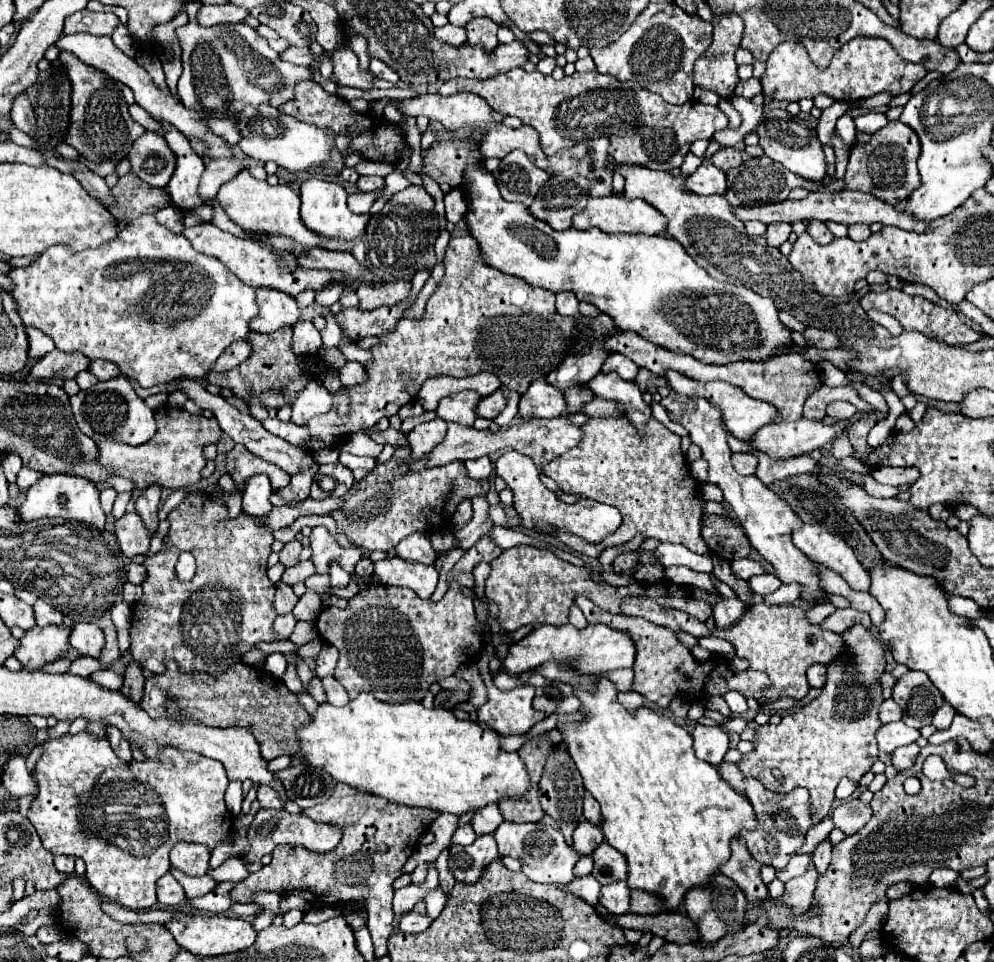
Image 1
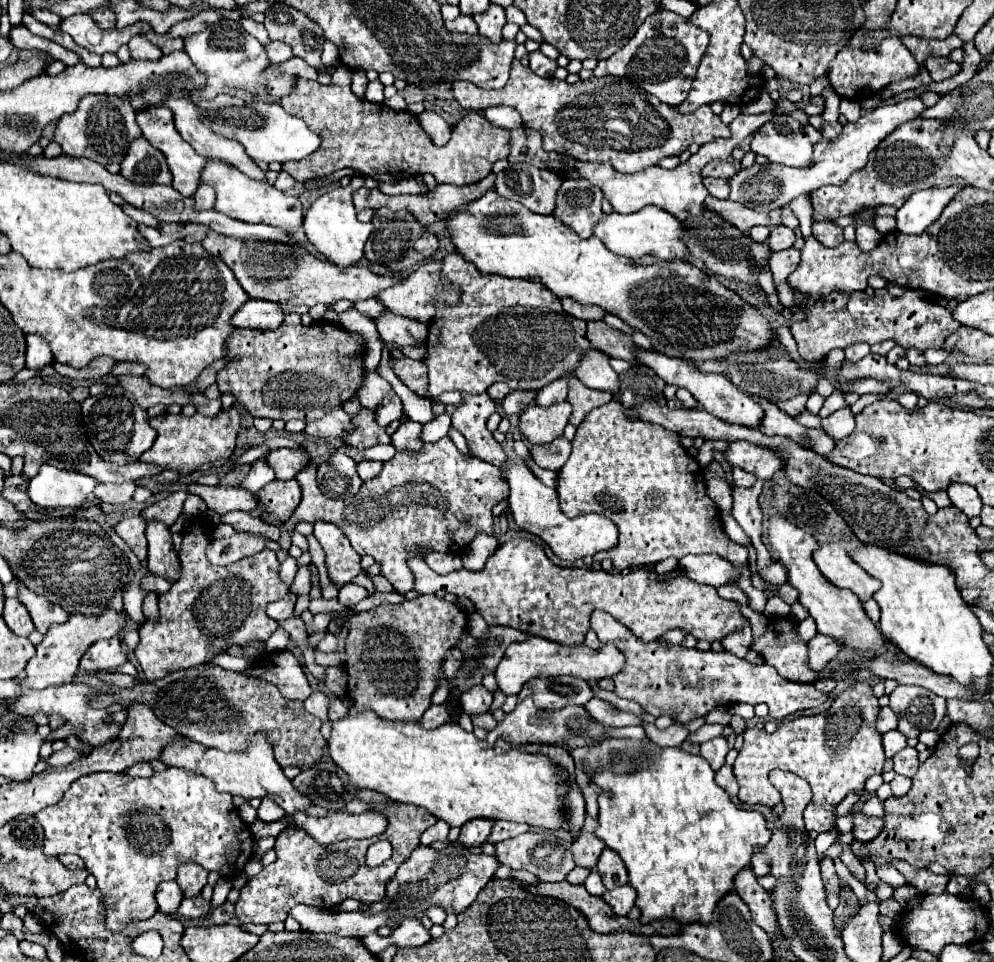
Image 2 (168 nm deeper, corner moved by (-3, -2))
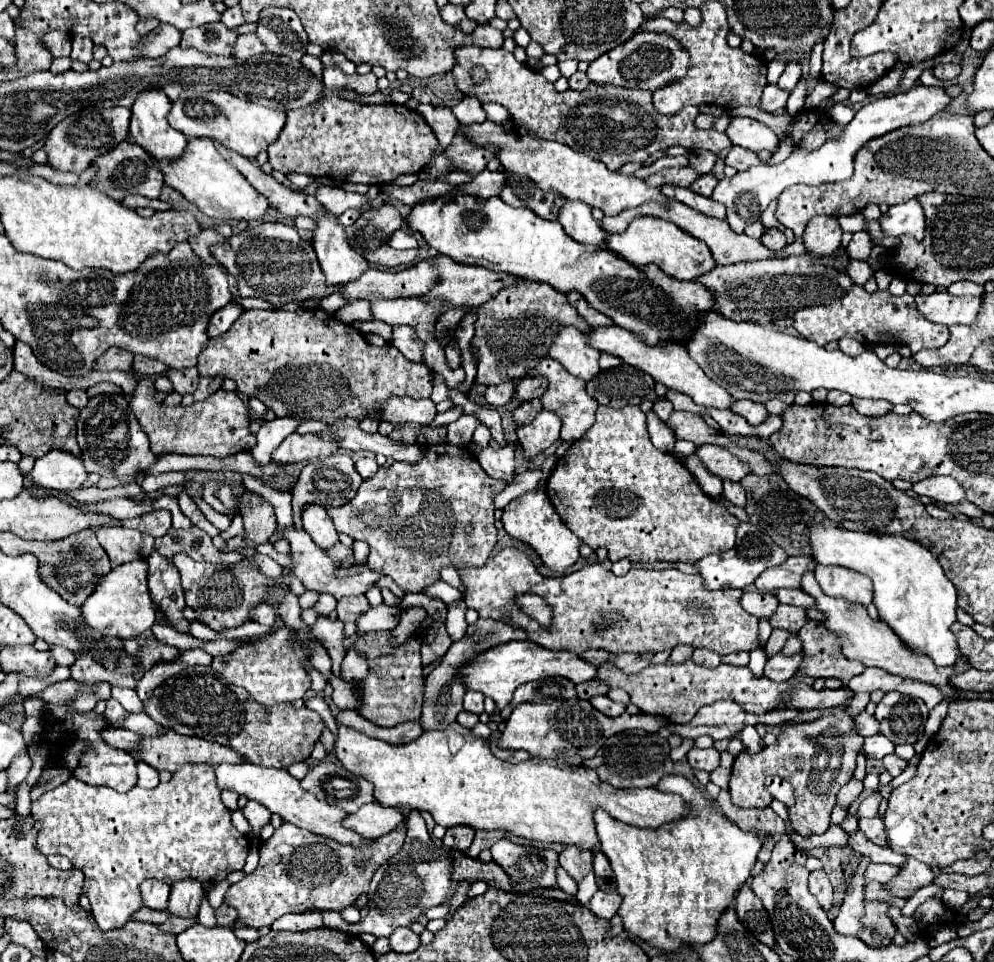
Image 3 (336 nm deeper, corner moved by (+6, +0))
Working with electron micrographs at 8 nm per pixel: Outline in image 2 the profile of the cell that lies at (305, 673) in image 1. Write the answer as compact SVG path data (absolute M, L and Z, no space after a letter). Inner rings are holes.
M314 692L306 702L304 702L304 708L310 712L310 714L316 714L322 722L328 722L328 706L330 706L330 698L322 692Z

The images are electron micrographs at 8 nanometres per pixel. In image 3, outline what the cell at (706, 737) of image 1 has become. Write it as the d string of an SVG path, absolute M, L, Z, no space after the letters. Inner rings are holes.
M693 746L687 752L687 760L697 770L713 772L719 766L719 752L715 748L697 748L697 746Z

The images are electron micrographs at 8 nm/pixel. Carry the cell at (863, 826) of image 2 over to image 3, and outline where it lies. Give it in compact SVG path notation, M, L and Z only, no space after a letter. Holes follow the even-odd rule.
M861 818L859 820L859 830L877 846L887 846L887 836L885 836L885 826L883 820L877 818Z

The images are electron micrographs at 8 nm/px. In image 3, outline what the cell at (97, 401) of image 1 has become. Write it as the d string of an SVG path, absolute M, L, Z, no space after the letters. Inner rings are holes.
M101 394L91 398L77 418L77 442L85 468L101 476L137 474L139 470L149 468L157 458L149 448L147 434L131 414L125 394Z

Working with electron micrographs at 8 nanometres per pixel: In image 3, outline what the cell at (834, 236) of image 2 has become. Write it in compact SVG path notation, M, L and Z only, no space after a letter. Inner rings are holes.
M815 216L805 228L803 242L811 254L833 254L841 246L841 226L835 216Z

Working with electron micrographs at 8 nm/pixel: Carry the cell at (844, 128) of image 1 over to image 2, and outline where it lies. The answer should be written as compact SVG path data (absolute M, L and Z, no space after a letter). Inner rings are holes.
M842 98L842 102L840 102L840 114L844 114L848 118L848 122L854 122L854 120L860 118L860 104L856 100Z

